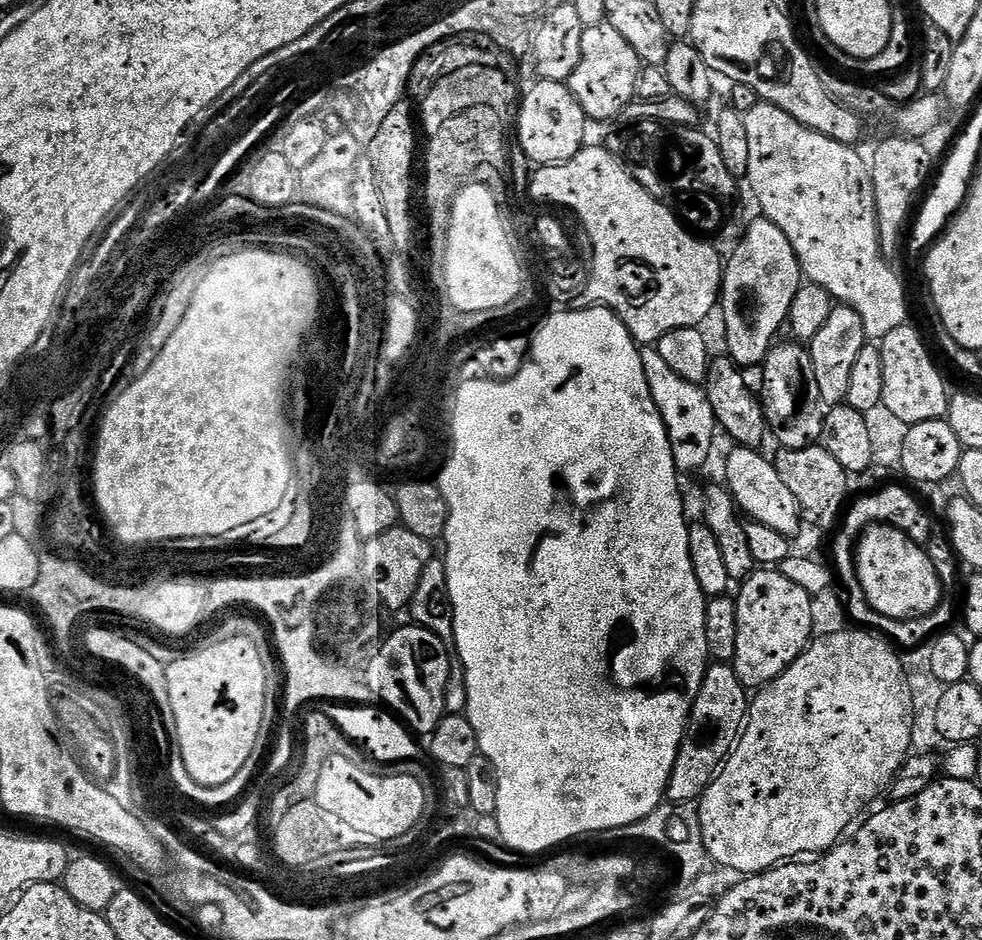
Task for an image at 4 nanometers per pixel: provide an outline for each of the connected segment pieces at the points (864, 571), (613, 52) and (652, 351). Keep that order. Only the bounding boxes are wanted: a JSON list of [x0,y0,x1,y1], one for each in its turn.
[[854,524,944,620],[566,22,642,121],[640,345,717,472]]

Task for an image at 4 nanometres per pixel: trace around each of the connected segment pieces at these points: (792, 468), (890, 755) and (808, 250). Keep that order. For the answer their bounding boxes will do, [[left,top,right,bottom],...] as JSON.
[[774,446,849,528],[698,630,912,876],[743,102,909,341]]

